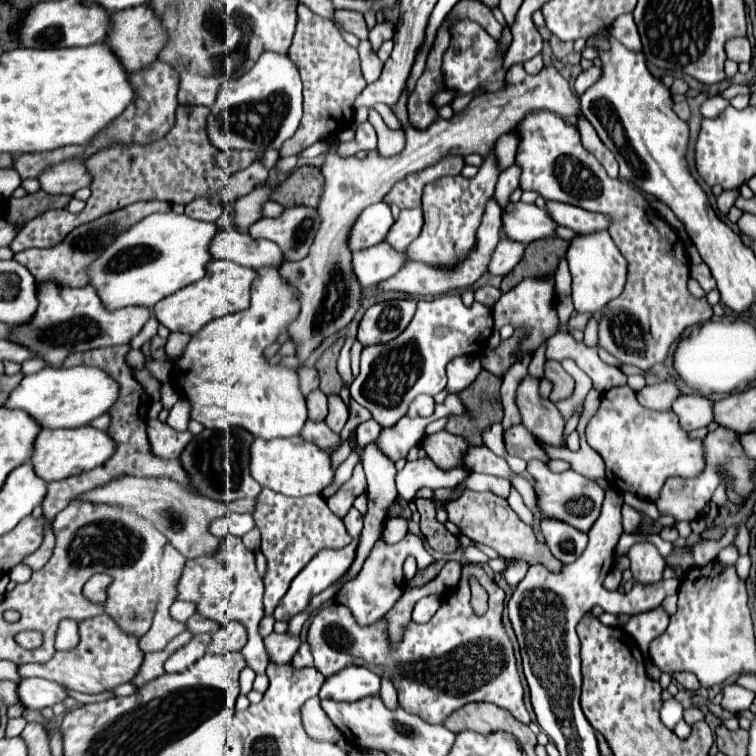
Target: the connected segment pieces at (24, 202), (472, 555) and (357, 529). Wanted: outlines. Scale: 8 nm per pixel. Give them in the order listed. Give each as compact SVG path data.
M37 191L33 195L23 197L23 199L9 199L5 219L9 223L21 227L29 219L35 219L37 215L45 213L47 209L63 209L63 207L67 207L69 199L71 197L67 197L67 195L49 195L49 193L43 193L43 191Z
M469 546L463 549L467 562L487 563L488 557L475 546Z
M355 507L345 515L343 523L345 523L345 527L347 527L347 531L349 531L349 535L351 535L353 539L357 539L357 537L361 535L361 529L363 529L363 517L361 517L361 513L359 513Z

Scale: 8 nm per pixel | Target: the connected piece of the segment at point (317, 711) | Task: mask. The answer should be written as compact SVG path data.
M311 697L303 707L301 707L301 715L303 715L303 727L307 731L307 735L311 735L317 741L331 741L337 743L343 735L341 731L331 723L331 719L325 715L325 711L319 705L319 697Z

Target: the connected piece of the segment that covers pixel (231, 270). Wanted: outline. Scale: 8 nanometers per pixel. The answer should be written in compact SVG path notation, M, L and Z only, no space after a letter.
M213 259L207 265L207 273L203 279L183 287L181 291L165 297L153 307L153 313L161 325L165 325L169 331L181 331L195 335L205 323L225 317L233 311L243 311L249 307L249 287L257 273L253 269L235 265L231 261L217 261Z

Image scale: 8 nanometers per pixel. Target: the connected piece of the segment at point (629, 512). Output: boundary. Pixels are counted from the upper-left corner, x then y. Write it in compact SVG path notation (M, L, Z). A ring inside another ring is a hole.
M623 504L621 512L623 532L634 532L637 527L639 527L639 523L641 523L641 515L639 515L639 511L635 511L633 507Z

